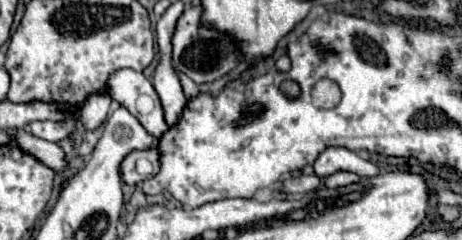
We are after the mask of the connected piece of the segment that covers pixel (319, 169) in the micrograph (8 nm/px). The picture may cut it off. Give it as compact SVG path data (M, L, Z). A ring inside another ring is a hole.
M326 148L314 162L314 172L320 178L326 178L340 170L348 170L358 176L376 176L378 174L378 166L374 162L368 162L346 148Z

